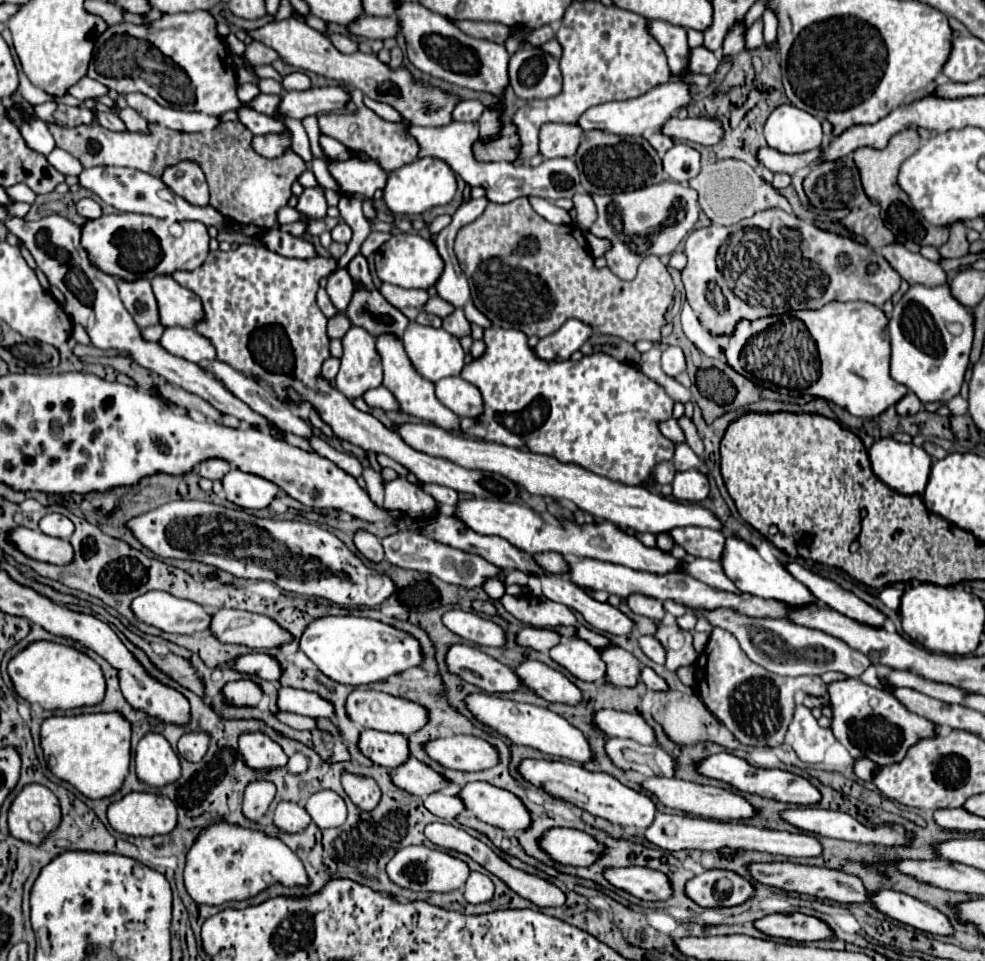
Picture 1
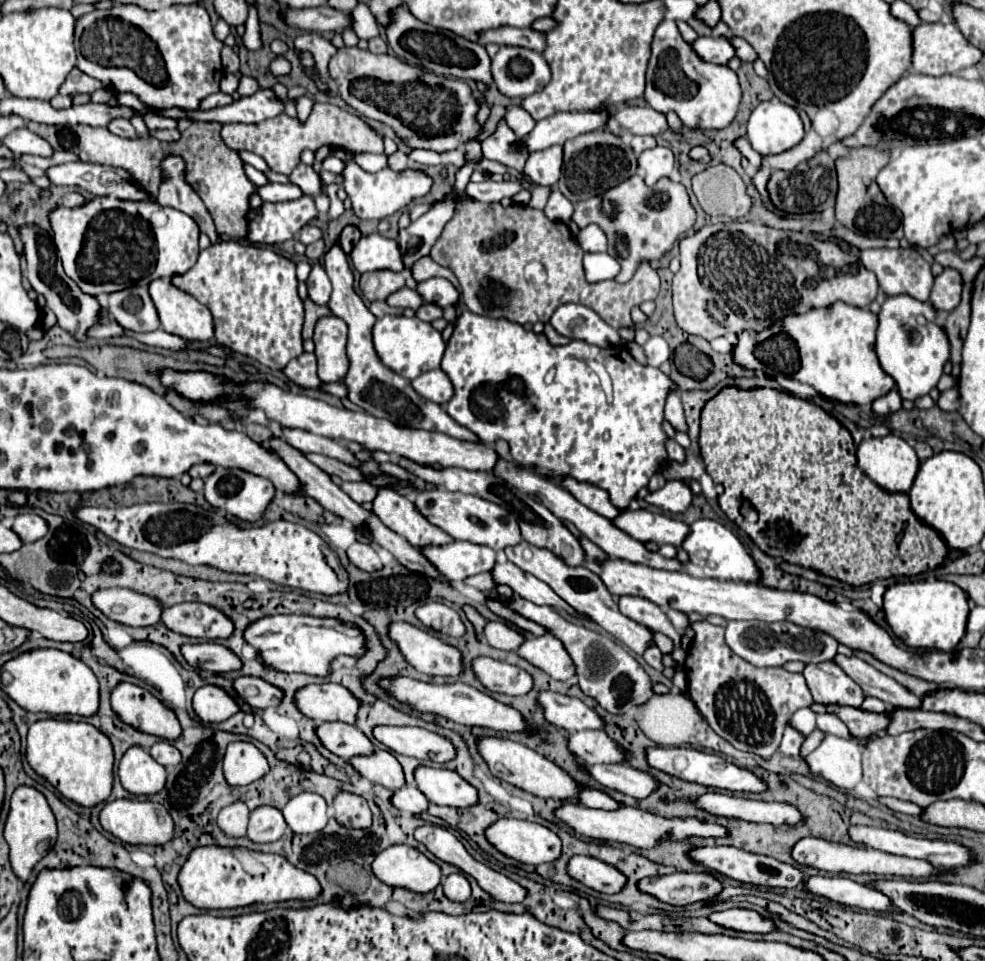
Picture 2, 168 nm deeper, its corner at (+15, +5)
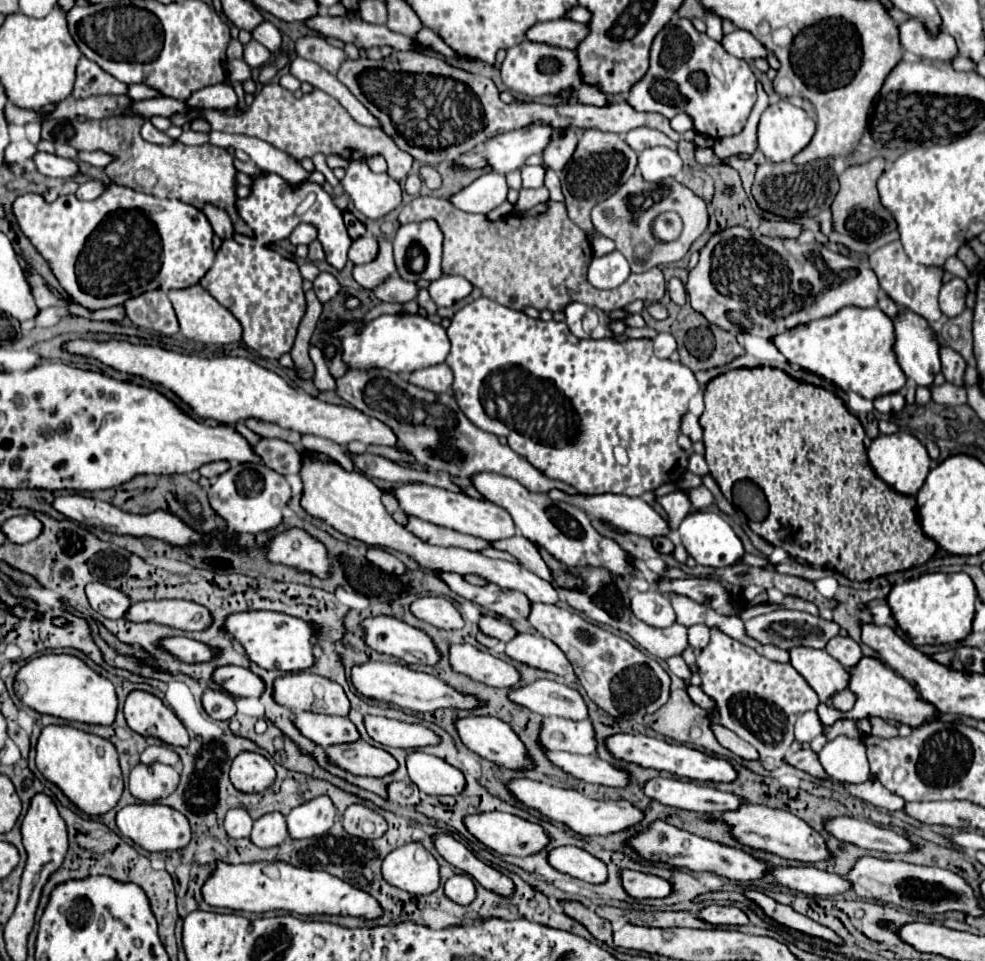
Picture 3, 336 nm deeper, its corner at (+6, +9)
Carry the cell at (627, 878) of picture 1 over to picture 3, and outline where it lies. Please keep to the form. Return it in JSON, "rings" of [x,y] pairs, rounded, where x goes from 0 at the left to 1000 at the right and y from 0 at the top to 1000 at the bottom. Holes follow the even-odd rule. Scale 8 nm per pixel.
{"rings":[[[568,880],[557,884],[555,895],[563,905],[578,909],[586,916],[600,920],[610,920],[616,916],[616,901],[598,887],[594,887],[592,882]]]}

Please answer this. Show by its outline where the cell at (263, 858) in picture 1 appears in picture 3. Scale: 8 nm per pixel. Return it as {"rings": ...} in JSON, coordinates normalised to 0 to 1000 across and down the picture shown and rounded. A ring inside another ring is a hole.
{"rings":[[[220,897],[216,912],[206,922],[206,934],[214,943],[247,947],[247,949],[263,949],[263,951],[273,947],[291,947],[308,953],[342,951],[342,953],[360,953],[371,957],[389,953],[387,941],[371,926],[364,926],[358,920],[344,916],[332,907],[299,903],[289,897],[259,897],[259,899],[241,899],[241,901]]]}

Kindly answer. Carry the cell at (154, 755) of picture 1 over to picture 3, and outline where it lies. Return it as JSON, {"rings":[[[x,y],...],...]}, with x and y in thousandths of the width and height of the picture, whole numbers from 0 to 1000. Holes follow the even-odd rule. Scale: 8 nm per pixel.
{"rings":[[[137,795],[131,807],[131,824],[143,835],[157,835],[178,824],[182,805],[170,795]]]}

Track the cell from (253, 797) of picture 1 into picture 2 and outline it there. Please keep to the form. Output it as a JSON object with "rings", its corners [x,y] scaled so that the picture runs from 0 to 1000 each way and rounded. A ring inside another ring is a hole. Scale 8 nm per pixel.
{"rings":[[[240,832],[238,837],[229,839],[221,847],[221,860],[225,862],[227,868],[231,870],[250,870],[250,860],[252,860],[252,849],[254,843],[246,832]]]}

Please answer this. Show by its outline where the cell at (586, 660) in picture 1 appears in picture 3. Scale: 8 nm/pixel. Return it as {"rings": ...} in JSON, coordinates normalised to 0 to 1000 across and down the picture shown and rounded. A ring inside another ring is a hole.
{"rings":[[[525,660],[521,666],[515,668],[513,681],[523,689],[565,703],[576,703],[582,699],[582,693],[576,687],[576,683],[559,666],[547,660]]]}

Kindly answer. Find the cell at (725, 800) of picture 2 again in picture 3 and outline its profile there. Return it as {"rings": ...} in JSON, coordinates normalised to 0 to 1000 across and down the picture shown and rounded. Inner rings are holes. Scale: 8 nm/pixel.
{"rings":[[[671,807],[657,812],[653,816],[653,824],[655,828],[671,837],[714,847],[746,843],[754,835],[754,830],[742,824],[732,824],[720,818],[710,818],[706,814],[691,814],[687,810],[671,810]]]}

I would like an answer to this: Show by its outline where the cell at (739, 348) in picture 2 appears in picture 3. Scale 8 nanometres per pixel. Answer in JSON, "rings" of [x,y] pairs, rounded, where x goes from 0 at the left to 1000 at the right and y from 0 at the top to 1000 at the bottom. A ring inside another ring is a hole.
{"rings":[[[860,318],[842,331],[803,341],[801,345],[791,348],[785,356],[803,379],[827,387],[848,398],[852,404],[870,408],[872,412],[882,416],[913,408],[921,395],[907,366],[907,333],[892,320]]]}

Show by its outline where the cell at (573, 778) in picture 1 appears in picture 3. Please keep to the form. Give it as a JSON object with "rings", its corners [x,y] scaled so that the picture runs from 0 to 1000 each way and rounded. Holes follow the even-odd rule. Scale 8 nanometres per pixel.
{"rings":[[[474,745],[462,749],[468,772],[488,789],[517,801],[539,799],[535,780],[517,753],[498,745]]]}

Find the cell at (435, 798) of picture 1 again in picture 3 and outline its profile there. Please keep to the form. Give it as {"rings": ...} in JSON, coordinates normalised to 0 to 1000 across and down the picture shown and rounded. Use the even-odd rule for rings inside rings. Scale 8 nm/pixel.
{"rings":[[[407,812],[407,814],[393,816],[393,826],[395,826],[397,835],[403,835],[407,839],[425,837],[425,822],[417,812]]]}

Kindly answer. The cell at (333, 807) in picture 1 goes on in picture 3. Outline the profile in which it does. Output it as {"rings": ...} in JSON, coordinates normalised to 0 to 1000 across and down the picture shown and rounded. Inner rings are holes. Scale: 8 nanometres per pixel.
{"rings":[[[324,828],[297,841],[289,853],[293,870],[299,874],[326,870],[340,855],[340,839],[332,828]]]}

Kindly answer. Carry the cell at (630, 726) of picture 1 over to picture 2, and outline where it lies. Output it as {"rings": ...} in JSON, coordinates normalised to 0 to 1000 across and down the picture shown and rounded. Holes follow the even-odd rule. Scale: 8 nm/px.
{"rings":[[[548,720],[546,730],[552,737],[554,749],[577,762],[613,758],[613,749],[587,726],[564,720]]]}

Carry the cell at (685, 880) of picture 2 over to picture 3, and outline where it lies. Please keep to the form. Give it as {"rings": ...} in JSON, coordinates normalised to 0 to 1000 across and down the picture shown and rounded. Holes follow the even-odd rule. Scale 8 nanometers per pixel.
{"rings":[[[630,905],[630,922],[641,934],[675,934],[681,928],[681,920],[669,912],[651,909],[643,905]]]}

